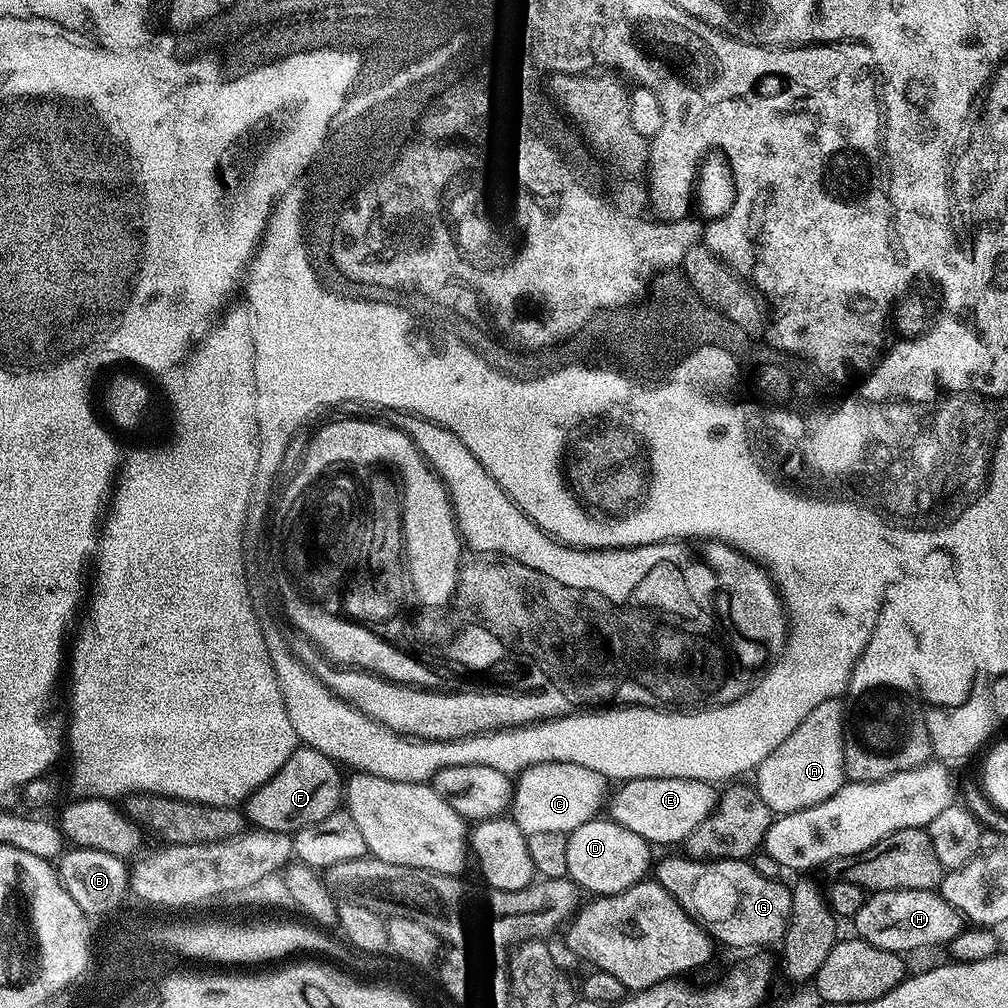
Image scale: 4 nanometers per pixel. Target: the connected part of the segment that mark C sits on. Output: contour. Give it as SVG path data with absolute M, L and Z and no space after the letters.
M542 762L538 766L523 768L515 777L510 819L527 837L551 832L567 834L597 819L609 796L610 781L598 774L598 770L590 770L574 762Z

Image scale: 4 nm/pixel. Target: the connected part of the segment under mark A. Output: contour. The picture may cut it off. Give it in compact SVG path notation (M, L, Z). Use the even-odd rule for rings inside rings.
M837 698L818 702L818 706L809 708L806 718L802 718L802 722L790 734L790 738L786 738L786 742L782 742L782 746L778 746L778 750L771 752L762 761L760 767L755 769L754 786L760 792L762 802L766 802L766 806L770 806L773 814L797 812L806 810L810 806L818 806L818 802L826 802L826 798L833 796L846 782L844 774L844 726L846 723L844 702L843 699Z

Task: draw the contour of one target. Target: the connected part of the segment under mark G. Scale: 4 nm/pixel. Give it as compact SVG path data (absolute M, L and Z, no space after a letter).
M681 854L681 856L668 856L659 864L660 861L654 868L656 883L661 884L707 930L708 935L712 937L713 941L720 943L721 940L722 943L729 944L732 948L756 948L759 944L772 944L775 940L776 943L783 941L786 930L792 922L792 888L789 885L784 885L784 882L781 882L779 879L764 877L758 870L753 868L748 860L695 860L687 854Z

